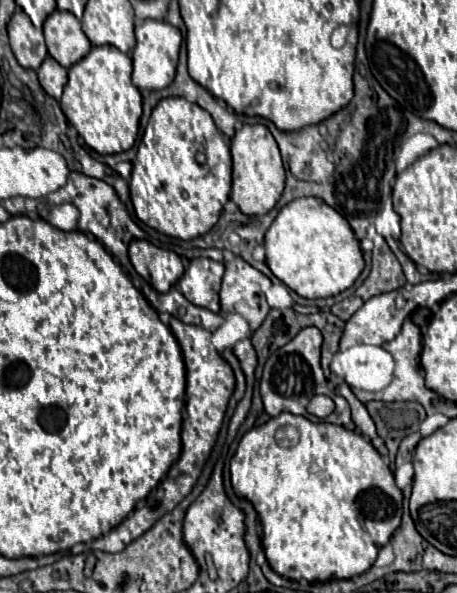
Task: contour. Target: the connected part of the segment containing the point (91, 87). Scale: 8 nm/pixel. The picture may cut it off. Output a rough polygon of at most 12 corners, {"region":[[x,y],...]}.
{"region":[[114,46],[68,70],[62,112],[98,154],[130,150],[142,96]]}

